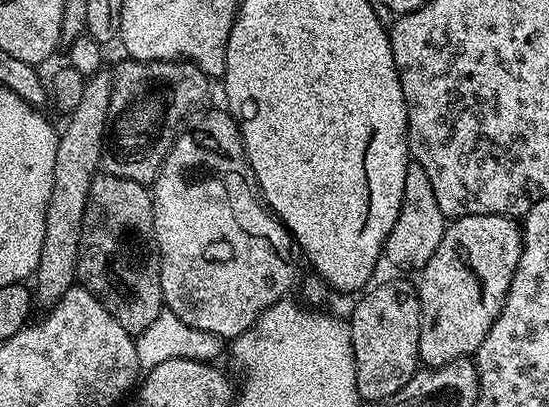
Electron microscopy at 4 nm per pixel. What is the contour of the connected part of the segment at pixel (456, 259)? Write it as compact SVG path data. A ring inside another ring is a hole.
M468 215L453 218L440 239L440 247L432 254L432 259L417 274L416 288L420 299L420 343L418 360L423 366L439 369L453 361L460 361L477 354L492 323L500 315L512 283L512 275L520 263L522 254L522 231L513 217L500 215Z

